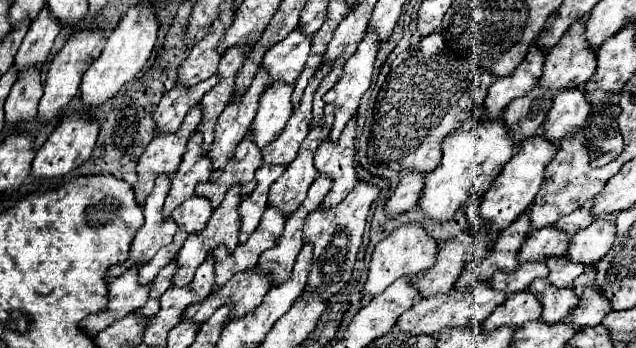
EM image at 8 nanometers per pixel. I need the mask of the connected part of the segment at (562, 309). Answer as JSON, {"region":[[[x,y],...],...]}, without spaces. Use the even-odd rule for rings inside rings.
{"region":[[[534,279],[530,283],[528,291],[534,293],[540,299],[540,303],[542,303],[542,321],[546,325],[558,323],[578,303],[578,297],[570,287],[568,289],[556,289],[546,279]]]}

